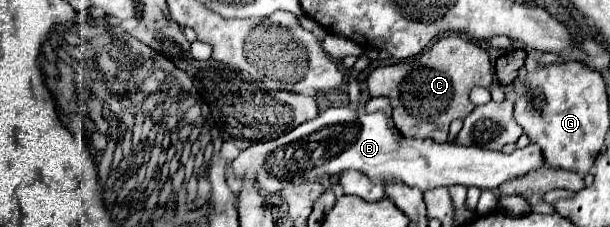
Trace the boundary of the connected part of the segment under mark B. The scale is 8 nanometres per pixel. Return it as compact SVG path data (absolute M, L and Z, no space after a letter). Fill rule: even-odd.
M327 108L317 118L303 122L295 130L269 140L255 144L247 150L241 150L237 160L231 164L235 174L245 174L249 168L255 172L255 182L267 194L279 192L285 184L301 184L323 174L339 174L341 170L359 170L375 182L395 182L401 180L407 186L419 190L431 190L437 186L475 186L481 190L495 190L499 184L511 178L523 178L525 174L545 166L543 152L537 144L527 148L515 148L511 154L483 150L477 146L455 146L455 144L437 144L431 140L403 138L397 140L393 130L387 126L387 116L383 112L353 112L349 108Z

